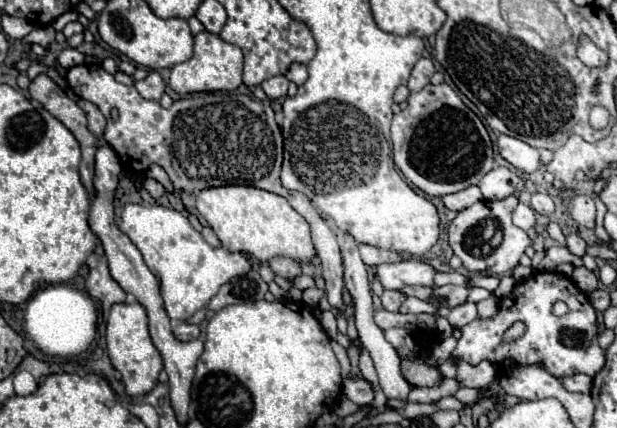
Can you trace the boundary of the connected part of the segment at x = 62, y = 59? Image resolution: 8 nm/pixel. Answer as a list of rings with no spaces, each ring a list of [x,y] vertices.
[[[66,48],[66,50],[62,50],[58,54],[58,62],[64,68],[72,68],[72,66],[78,66],[78,64],[84,62],[84,54],[80,50],[76,50],[76,48]]]

